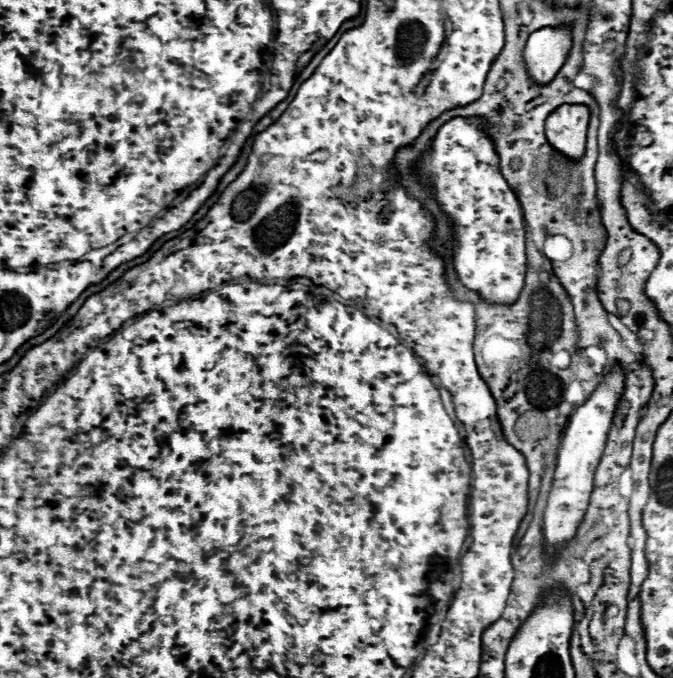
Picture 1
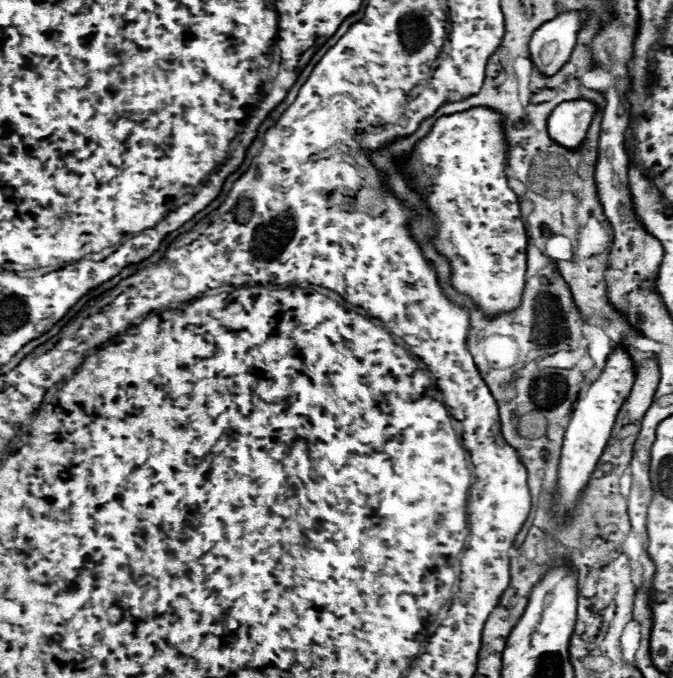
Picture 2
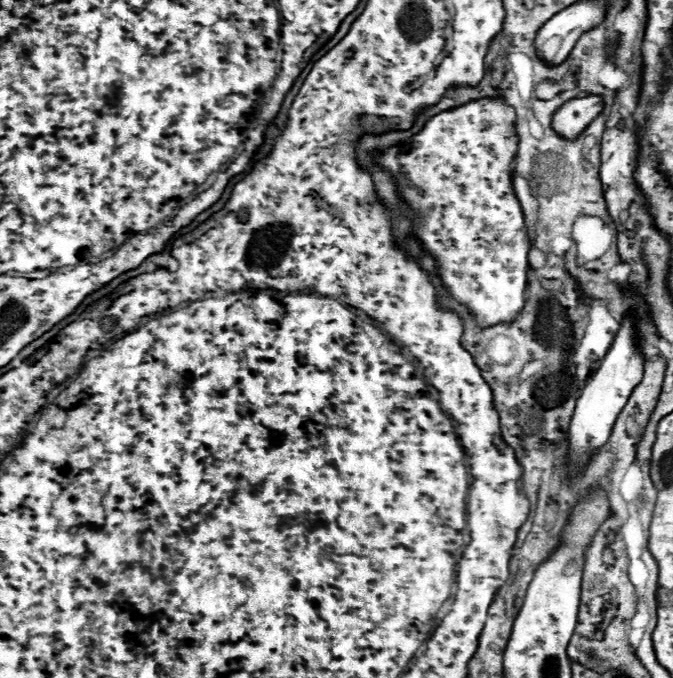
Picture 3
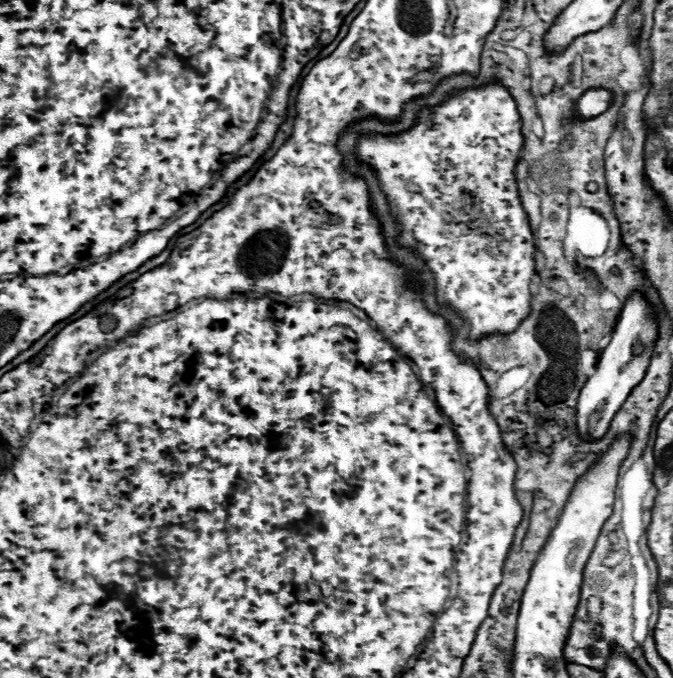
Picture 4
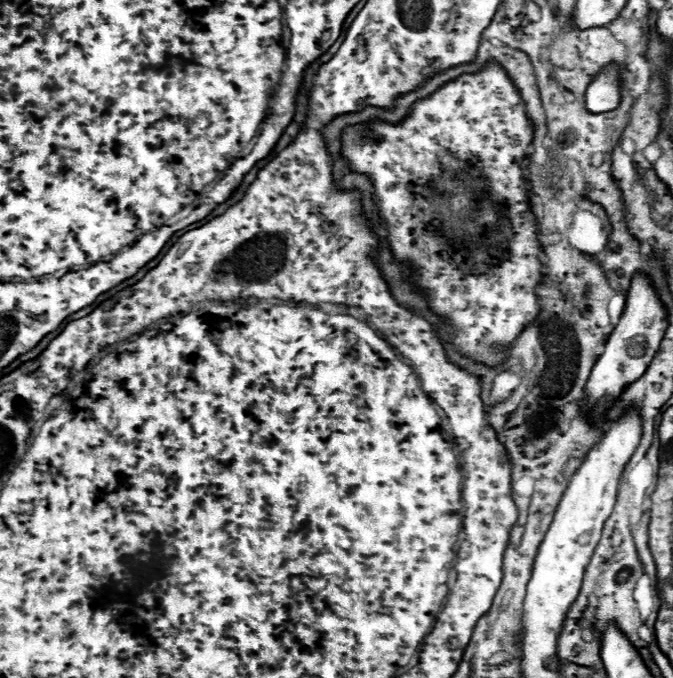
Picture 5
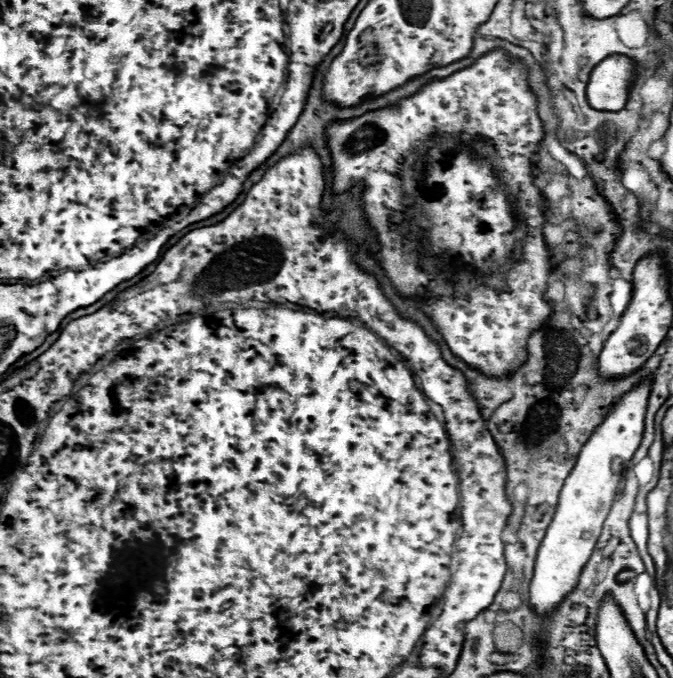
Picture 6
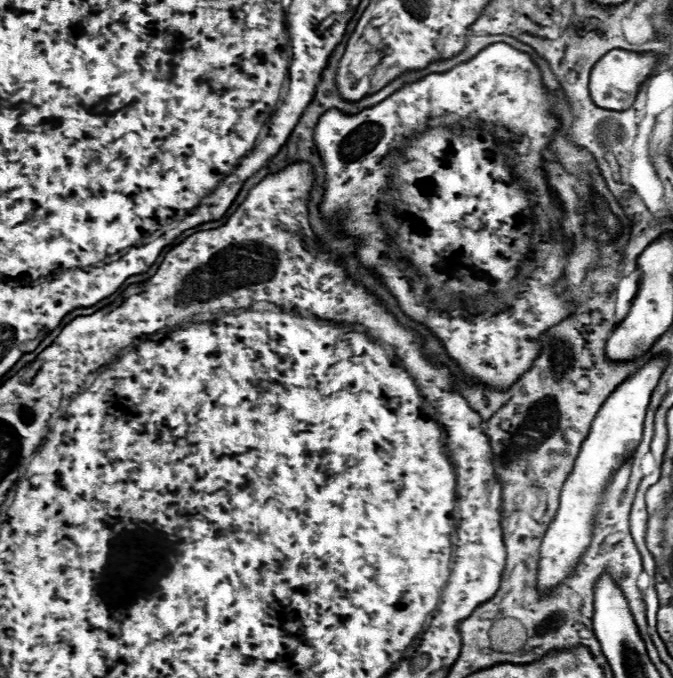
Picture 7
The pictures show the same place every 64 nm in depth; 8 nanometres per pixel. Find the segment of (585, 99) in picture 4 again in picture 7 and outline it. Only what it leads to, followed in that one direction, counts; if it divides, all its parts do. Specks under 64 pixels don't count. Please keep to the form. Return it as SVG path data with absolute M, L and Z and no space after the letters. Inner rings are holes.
M612 50L612 52L608 52L604 58L600 58L594 64L592 74L590 74L588 90L590 90L592 102L598 108L604 108L604 110L626 110L634 102L634 96L636 96L642 80L646 80L650 76L654 66L656 66L656 56L652 56L652 54L636 54L636 52L626 52L626 50ZM612 88L618 88L618 90L626 92L628 94L626 100L612 98L610 96Z

